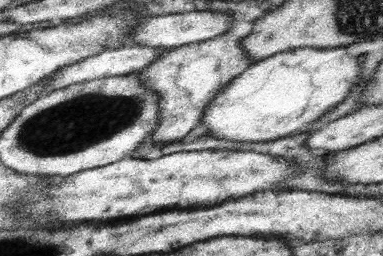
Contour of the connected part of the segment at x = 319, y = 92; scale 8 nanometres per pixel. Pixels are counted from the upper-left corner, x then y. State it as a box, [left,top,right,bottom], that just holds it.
[201,47,361,141]

